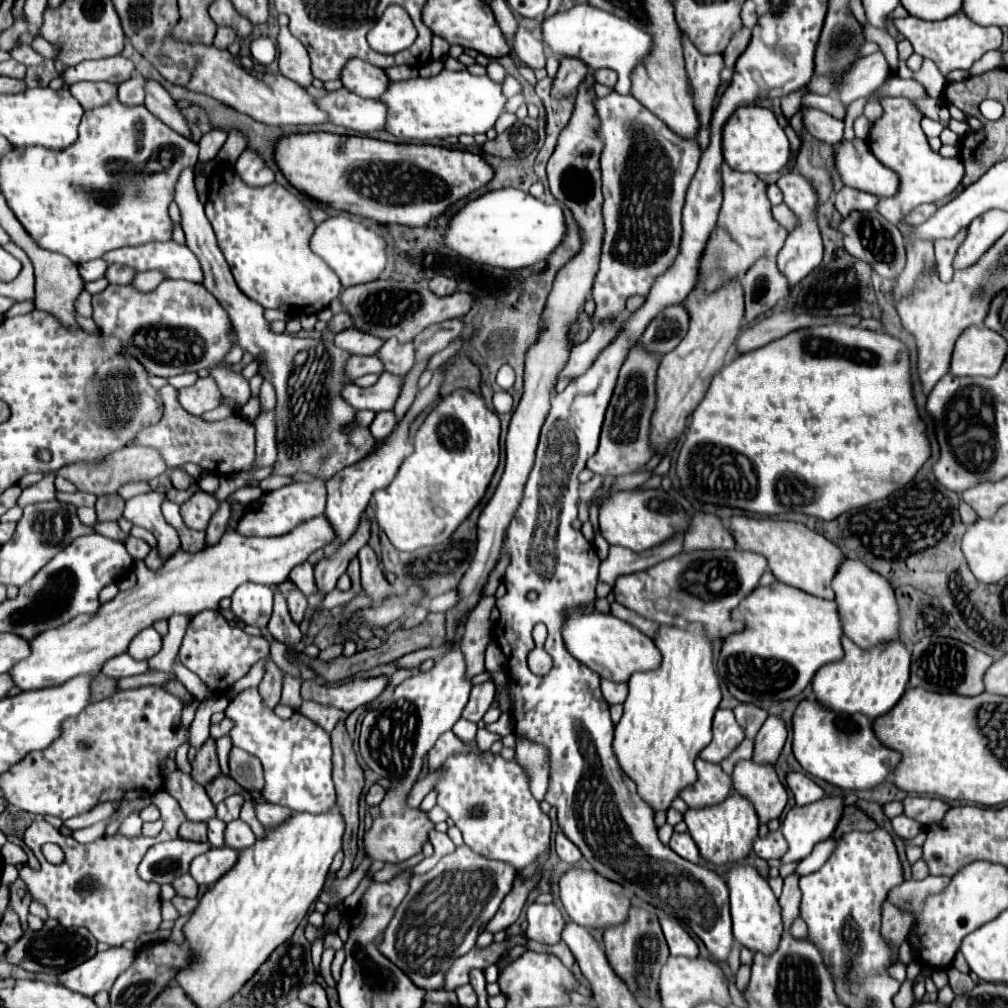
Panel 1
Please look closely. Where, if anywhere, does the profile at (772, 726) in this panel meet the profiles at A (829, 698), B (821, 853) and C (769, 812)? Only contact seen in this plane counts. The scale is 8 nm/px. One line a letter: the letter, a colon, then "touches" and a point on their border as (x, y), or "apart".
A: apart
B: apart
C: touches (761, 764)

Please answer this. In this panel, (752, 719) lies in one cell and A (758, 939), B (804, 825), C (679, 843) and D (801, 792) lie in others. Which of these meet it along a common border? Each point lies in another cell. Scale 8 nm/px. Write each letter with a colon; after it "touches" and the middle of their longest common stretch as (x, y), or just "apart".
A: apart
B: apart
C: apart
D: apart

